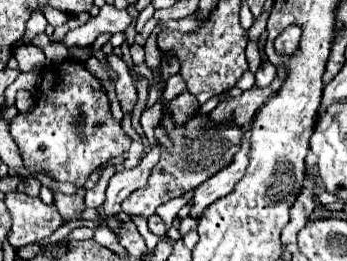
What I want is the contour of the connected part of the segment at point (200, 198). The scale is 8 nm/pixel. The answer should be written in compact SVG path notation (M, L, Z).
M242 139L242 145L238 149L238 153L234 155L232 163L226 165L222 171L218 171L214 177L206 179L192 197L192 209L190 215L192 217L200 217L202 211L212 205L214 201L218 201L220 197L226 197L234 185L244 177L246 167L248 167L248 153L250 153L250 143L248 139Z

